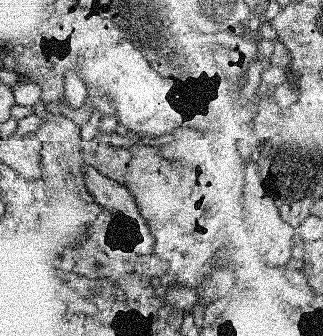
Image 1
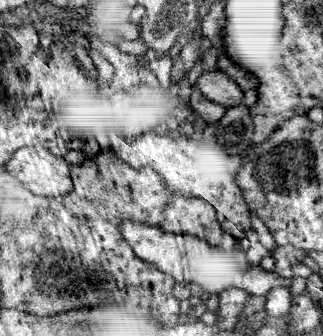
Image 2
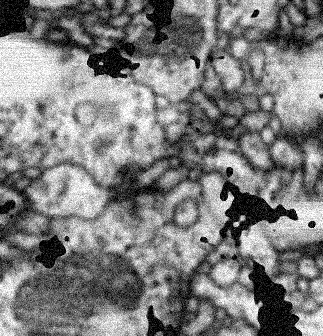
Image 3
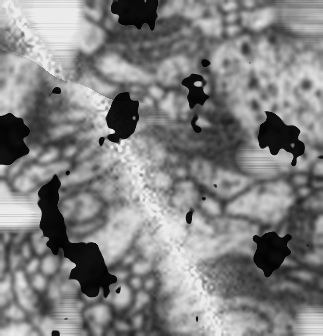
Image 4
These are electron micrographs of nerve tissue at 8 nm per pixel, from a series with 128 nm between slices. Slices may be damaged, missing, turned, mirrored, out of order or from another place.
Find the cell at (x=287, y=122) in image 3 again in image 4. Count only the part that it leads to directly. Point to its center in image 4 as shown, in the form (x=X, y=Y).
(x=20, y=85)

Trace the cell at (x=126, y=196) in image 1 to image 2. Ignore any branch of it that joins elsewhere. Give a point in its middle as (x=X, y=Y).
(x=187, y=261)

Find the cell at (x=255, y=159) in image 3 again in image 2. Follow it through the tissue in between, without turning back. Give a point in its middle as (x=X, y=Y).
(x=211, y=113)

